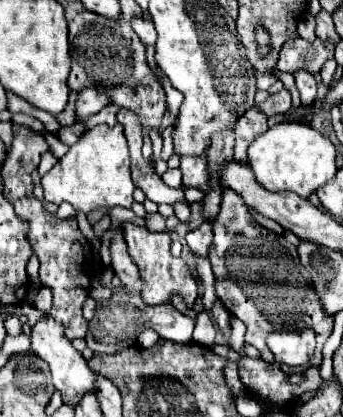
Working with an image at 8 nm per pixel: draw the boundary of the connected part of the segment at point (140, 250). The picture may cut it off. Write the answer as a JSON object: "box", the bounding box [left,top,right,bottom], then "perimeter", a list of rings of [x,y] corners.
{"box":[121,223,199,307],"perimeter":[[[123,223],[121,231],[123,231],[123,237],[129,245],[129,253],[131,253],[133,261],[139,265],[139,269],[143,273],[143,279],[145,279],[141,299],[147,305],[159,305],[159,303],[167,303],[169,293],[175,291],[175,293],[183,295],[185,303],[191,307],[195,303],[195,299],[199,297],[197,279],[193,277],[189,265],[181,257],[171,255],[171,235],[169,235],[169,231],[149,231],[145,225],[133,225],[133,223]]]}

